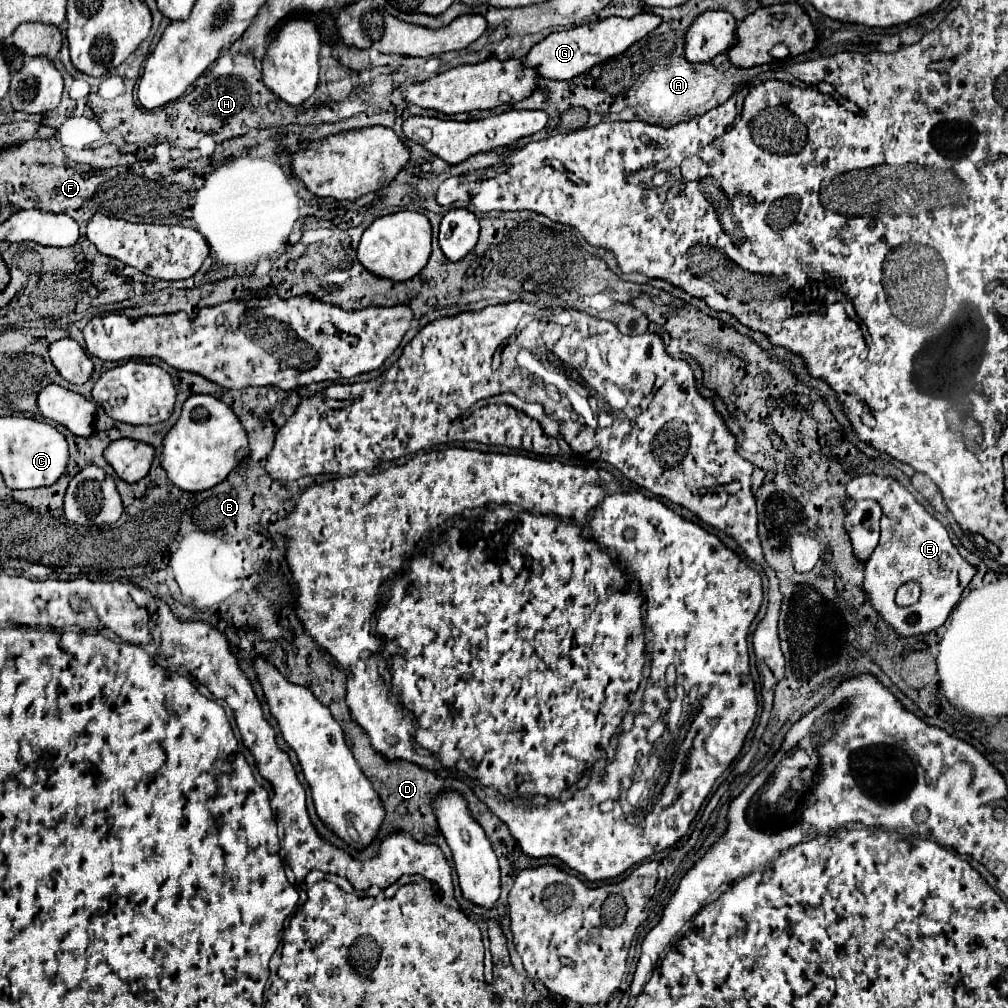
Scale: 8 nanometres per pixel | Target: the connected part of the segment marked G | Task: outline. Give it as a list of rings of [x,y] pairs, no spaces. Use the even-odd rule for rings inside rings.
[[[641,12],[633,18],[605,18],[595,24],[585,24],[567,32],[553,32],[539,44],[531,48],[527,54],[527,60],[523,64],[531,64],[541,72],[541,78],[553,78],[553,80],[571,80],[593,66],[623,54],[631,44],[645,38],[649,32],[653,32],[661,24],[661,16],[651,12]]]

